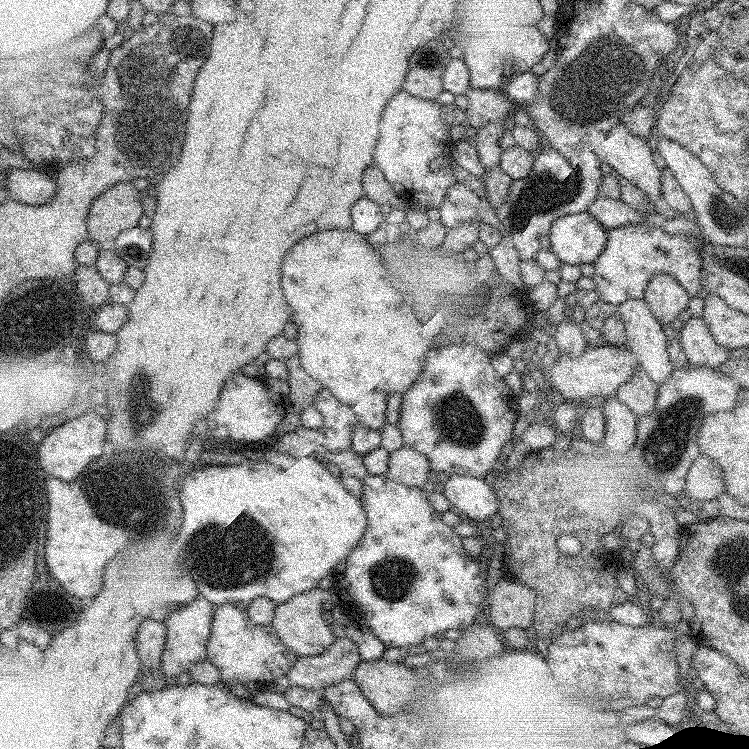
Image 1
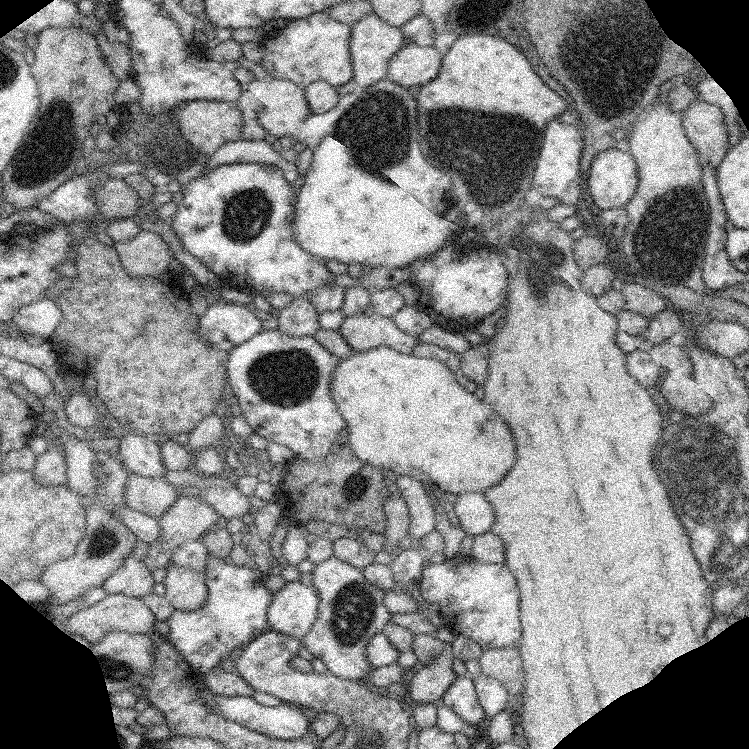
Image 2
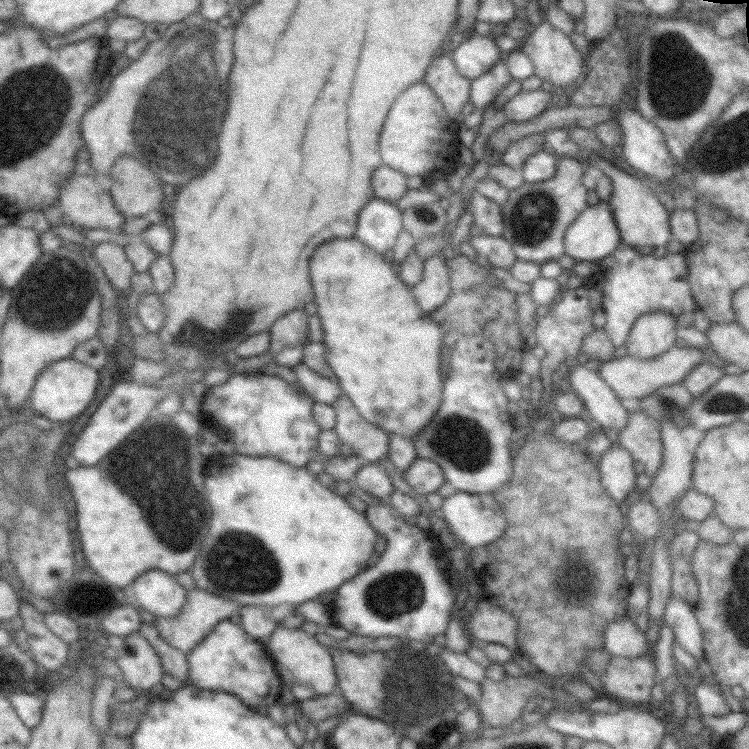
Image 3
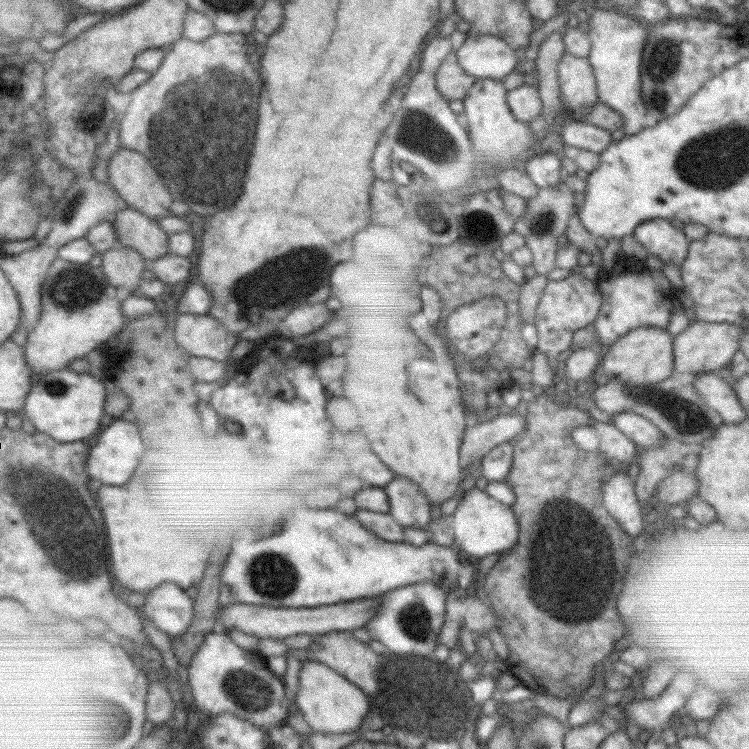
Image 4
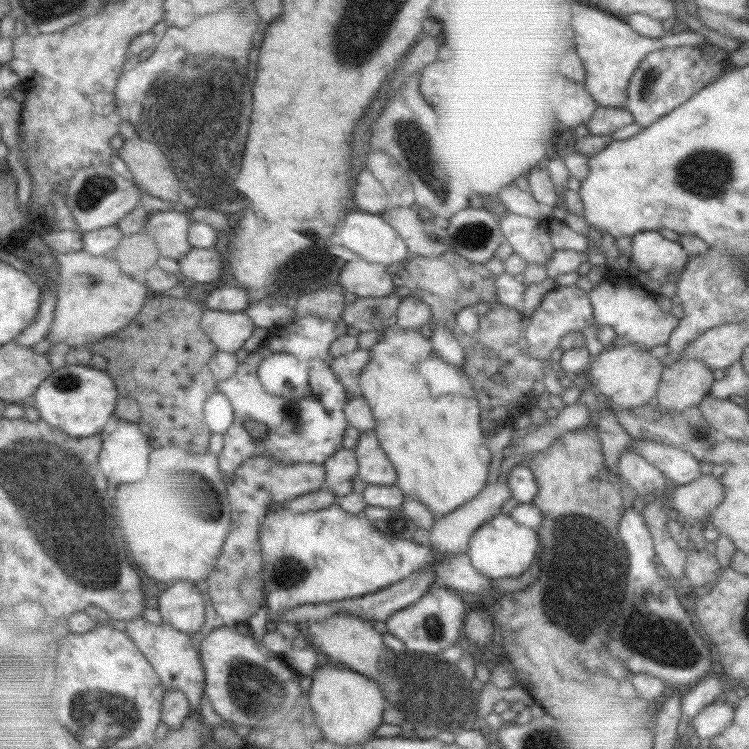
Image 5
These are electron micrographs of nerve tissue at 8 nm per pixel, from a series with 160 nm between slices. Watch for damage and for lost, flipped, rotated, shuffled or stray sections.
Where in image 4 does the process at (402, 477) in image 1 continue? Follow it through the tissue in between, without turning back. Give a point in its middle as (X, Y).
(479, 439)

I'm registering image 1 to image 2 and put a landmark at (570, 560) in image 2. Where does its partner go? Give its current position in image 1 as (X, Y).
(317, 131)

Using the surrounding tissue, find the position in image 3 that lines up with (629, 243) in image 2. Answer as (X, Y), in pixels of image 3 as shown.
(87, 322)

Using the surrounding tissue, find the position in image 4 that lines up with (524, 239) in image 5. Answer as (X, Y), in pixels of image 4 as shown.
(533, 232)

